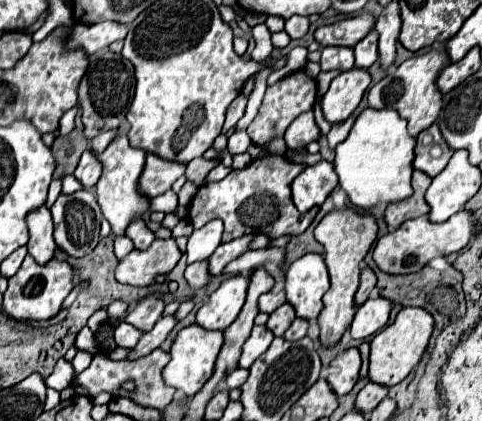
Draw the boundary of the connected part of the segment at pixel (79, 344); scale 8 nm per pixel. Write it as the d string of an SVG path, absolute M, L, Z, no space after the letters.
M86 326L86 328L82 328L80 330L80 334L78 334L78 338L76 338L76 350L80 352L88 352L88 354L96 354L98 352L98 342L96 342L96 338L94 338L94 334L90 332L90 328Z

